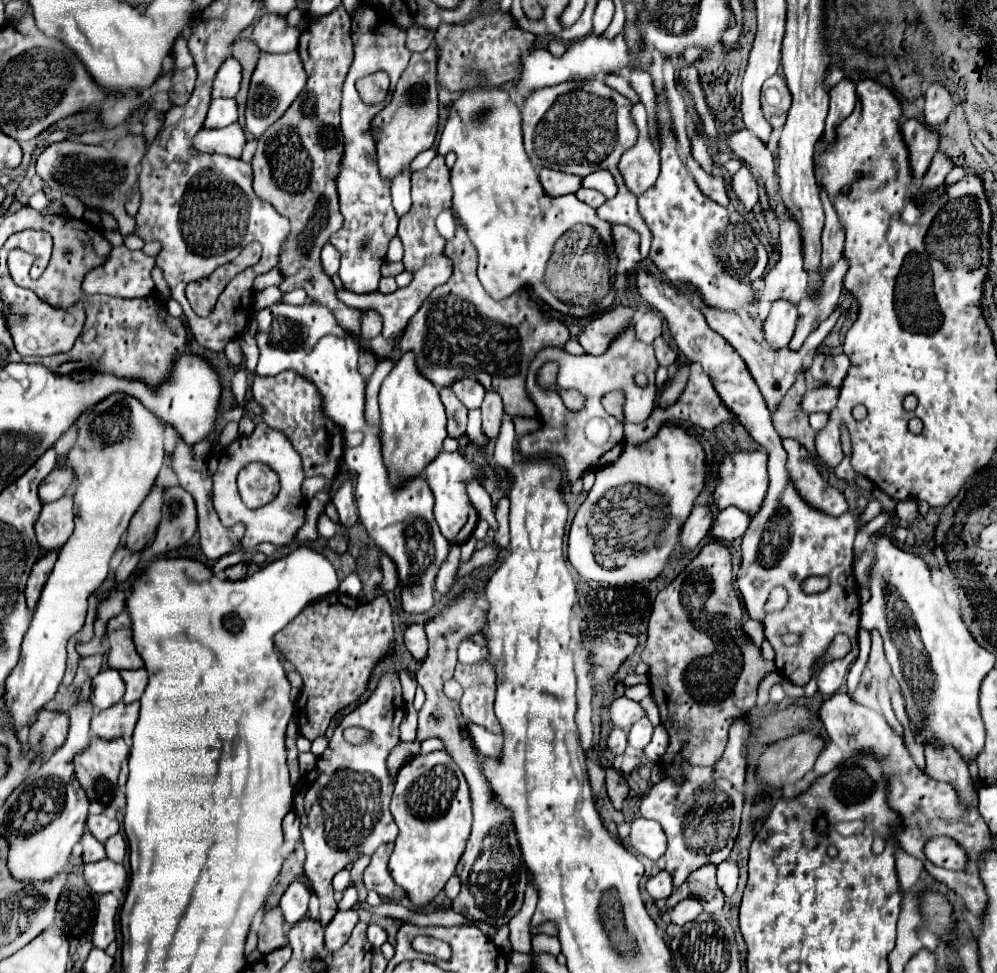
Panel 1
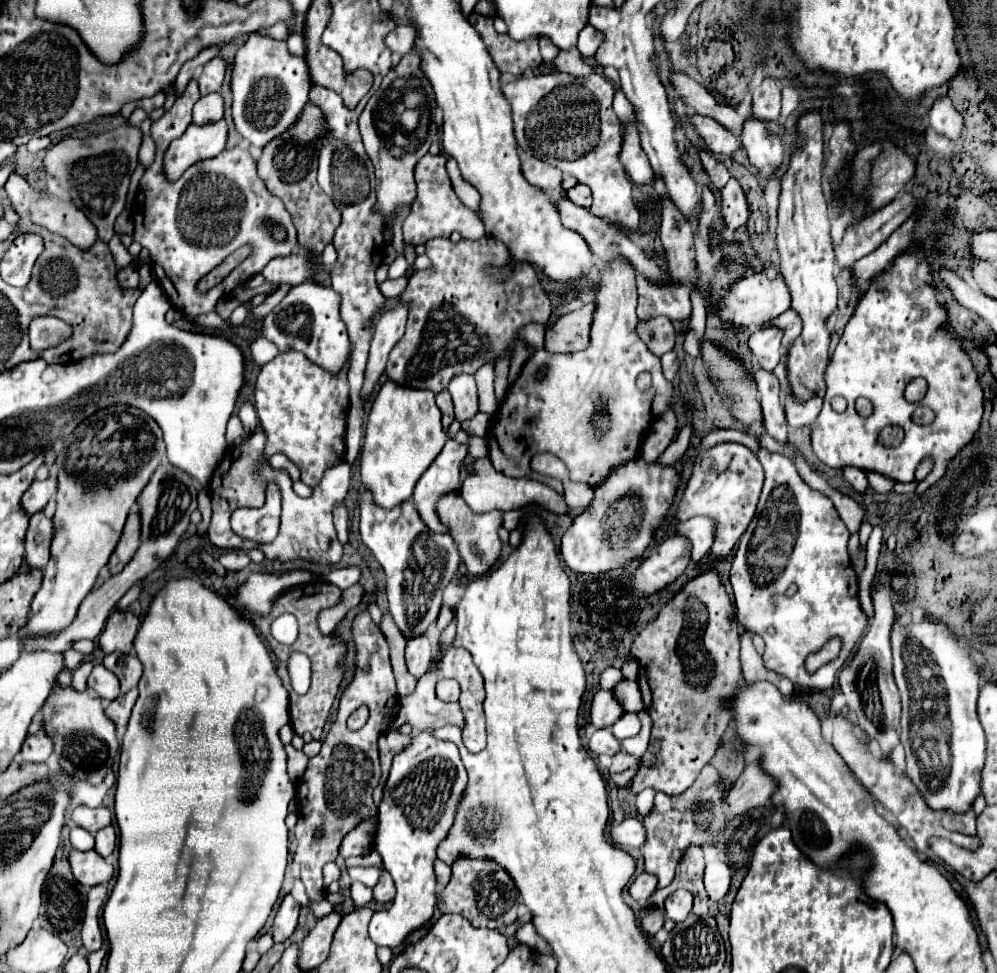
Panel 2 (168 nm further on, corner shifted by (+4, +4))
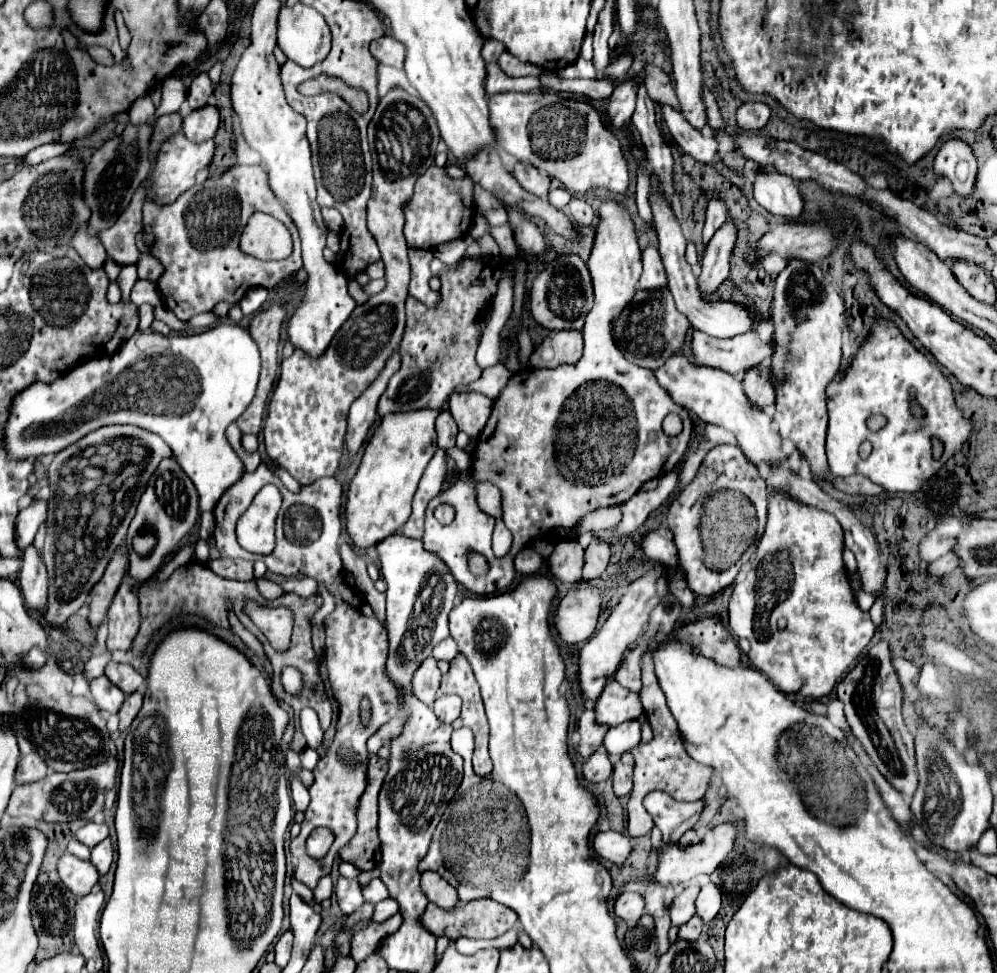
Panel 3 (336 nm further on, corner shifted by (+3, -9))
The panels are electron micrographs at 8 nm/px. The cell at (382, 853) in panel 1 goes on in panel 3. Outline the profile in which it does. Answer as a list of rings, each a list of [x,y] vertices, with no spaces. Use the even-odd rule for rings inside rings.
[[[387,898],[379,904],[375,904],[375,914],[373,914],[373,922],[385,922],[387,918],[391,918],[393,914],[397,914],[399,906],[397,902],[393,902],[393,898]]]

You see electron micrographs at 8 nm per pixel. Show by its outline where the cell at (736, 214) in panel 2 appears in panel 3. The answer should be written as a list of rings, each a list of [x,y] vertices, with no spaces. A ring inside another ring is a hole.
[[[725,222],[715,236],[711,238],[711,242],[707,244],[707,250],[703,254],[703,272],[697,280],[701,294],[713,294],[729,276],[729,258],[733,252],[733,244],[735,244],[735,236],[737,236],[737,226],[735,222]]]

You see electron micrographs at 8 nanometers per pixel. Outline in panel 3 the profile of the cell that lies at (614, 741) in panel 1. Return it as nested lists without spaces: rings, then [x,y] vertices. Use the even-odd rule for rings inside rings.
[[[595,752],[591,758],[587,758],[587,762],[581,768],[583,778],[593,784],[605,782],[611,776],[611,772],[613,772],[613,766],[611,766],[607,754],[603,754],[603,752]]]

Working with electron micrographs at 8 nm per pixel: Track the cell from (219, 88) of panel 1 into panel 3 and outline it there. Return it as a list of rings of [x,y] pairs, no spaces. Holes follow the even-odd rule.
[[[199,72],[193,80],[191,80],[191,86],[187,90],[187,102],[189,106],[195,110],[195,108],[201,108],[207,104],[207,98],[213,94],[213,86],[209,82],[209,76],[207,72]]]

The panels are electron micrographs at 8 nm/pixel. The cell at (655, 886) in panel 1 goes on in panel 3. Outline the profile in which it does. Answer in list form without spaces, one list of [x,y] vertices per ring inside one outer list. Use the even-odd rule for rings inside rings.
[[[635,892],[621,894],[613,906],[613,914],[625,920],[627,924],[635,924],[643,916],[643,910],[645,910],[645,900],[641,894],[635,894]]]

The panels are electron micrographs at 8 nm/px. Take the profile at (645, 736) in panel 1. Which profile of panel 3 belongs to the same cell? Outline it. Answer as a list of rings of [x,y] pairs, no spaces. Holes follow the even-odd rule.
[[[629,720],[625,724],[619,724],[615,728],[609,728],[603,740],[603,746],[609,754],[621,756],[629,750],[633,750],[641,742],[641,724],[637,720]]]

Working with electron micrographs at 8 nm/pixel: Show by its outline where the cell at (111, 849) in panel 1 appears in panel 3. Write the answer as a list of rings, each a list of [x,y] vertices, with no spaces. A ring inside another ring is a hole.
[[[105,838],[95,848],[91,848],[91,860],[89,862],[97,868],[97,872],[101,876],[107,874],[107,870],[111,868],[111,862],[113,862],[113,844],[109,838]]]

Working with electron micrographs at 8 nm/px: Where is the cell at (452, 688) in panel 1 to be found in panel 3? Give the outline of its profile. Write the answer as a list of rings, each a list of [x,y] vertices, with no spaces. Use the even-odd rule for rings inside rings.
[[[439,696],[433,704],[433,712],[445,724],[453,724],[455,718],[461,714],[461,698],[459,696]]]

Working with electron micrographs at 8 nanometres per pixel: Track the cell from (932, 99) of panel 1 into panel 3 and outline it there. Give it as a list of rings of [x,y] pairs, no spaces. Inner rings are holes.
[[[947,140],[935,156],[935,174],[949,178],[959,196],[973,194],[977,160],[971,148],[961,140]]]

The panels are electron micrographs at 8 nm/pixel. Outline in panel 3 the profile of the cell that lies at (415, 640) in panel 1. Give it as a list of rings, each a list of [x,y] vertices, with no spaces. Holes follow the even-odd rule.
[[[431,656],[419,666],[417,674],[413,676],[413,690],[421,702],[433,706],[439,686],[441,686],[441,672],[437,668],[437,660]]]

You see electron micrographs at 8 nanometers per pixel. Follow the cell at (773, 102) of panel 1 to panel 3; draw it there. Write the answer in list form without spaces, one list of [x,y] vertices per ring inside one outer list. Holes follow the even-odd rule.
[[[745,102],[737,108],[737,126],[745,132],[757,132],[761,130],[771,116],[769,106],[761,102]]]

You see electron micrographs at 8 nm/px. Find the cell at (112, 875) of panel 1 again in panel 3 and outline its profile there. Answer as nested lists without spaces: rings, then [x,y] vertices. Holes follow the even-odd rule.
[[[63,854],[57,864],[57,874],[65,888],[69,888],[75,896],[85,896],[99,882],[99,874],[91,862],[83,862],[73,854]]]

